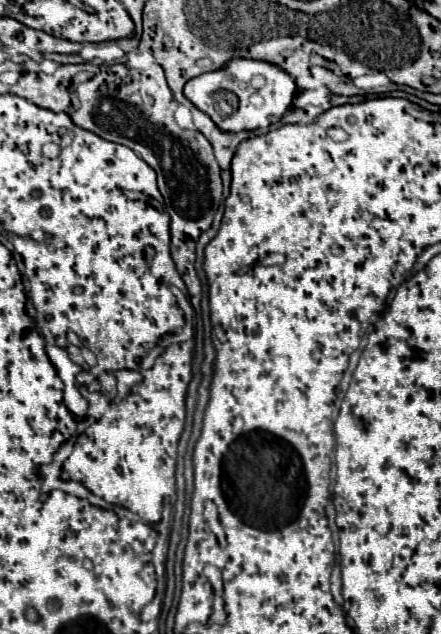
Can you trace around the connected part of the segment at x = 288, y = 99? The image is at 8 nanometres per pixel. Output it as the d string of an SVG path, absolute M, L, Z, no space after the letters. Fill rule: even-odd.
M246 58L230 60L226 68L196 76L184 86L184 96L198 110L206 112L222 132L256 130L276 124L282 114L292 106L294 94L296 84L284 70L262 60Z

